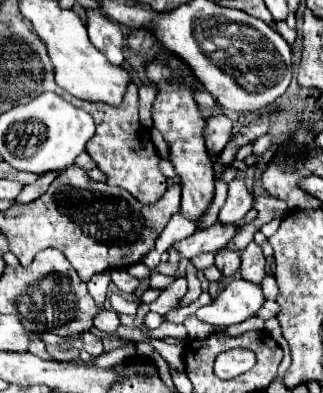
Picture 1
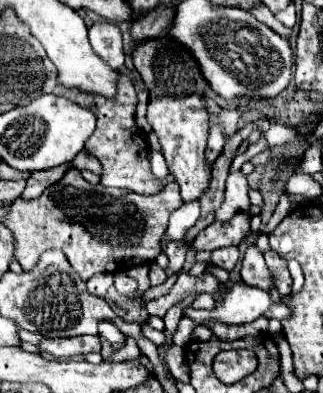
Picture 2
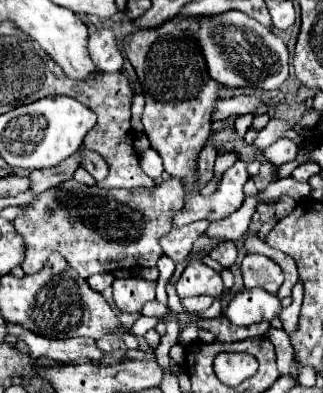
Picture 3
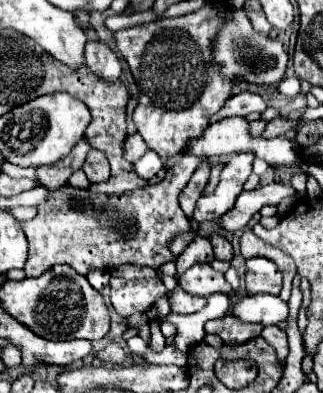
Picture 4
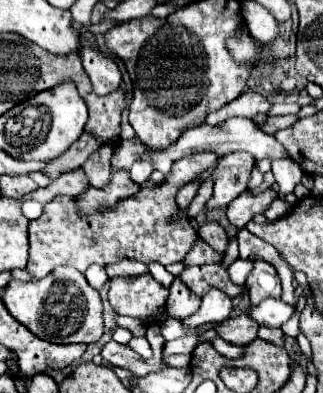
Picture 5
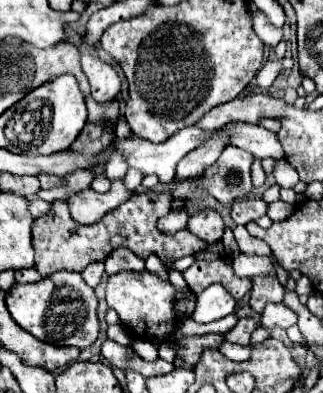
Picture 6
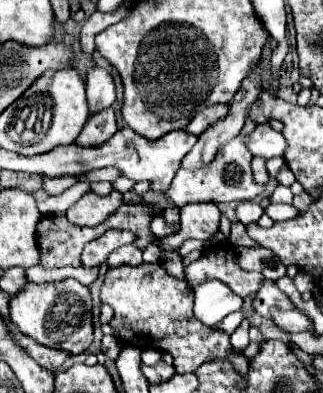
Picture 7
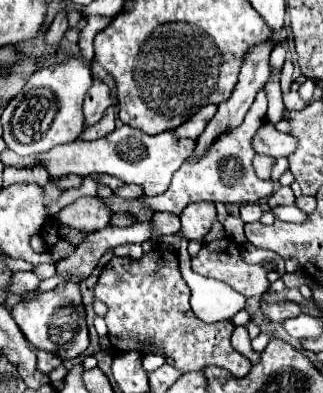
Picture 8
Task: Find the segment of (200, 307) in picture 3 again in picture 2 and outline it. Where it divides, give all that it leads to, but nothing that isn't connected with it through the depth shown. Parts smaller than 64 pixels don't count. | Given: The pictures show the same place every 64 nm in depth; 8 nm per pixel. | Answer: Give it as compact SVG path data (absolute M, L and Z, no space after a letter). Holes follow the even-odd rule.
M203 293L196 296L192 308L199 309L212 309L215 306L215 299L211 294Z

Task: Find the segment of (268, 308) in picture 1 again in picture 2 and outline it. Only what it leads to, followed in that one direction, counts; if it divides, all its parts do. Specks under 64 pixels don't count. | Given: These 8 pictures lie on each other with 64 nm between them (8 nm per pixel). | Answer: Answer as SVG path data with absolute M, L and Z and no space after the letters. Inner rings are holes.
M274 302L272 308L270 308L270 312L266 312L264 317L267 319L278 318L278 320L284 320L288 314L290 314L288 306L284 306L282 302Z

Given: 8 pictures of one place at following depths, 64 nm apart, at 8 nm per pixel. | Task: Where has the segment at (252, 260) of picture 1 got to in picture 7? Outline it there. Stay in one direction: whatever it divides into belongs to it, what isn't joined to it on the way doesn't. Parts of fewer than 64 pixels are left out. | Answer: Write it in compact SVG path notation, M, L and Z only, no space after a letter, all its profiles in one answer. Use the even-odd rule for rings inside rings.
M264 280L264 284L260 284L260 290L254 296L252 306L254 306L254 310L260 316L268 318L268 312L270 312L272 306L278 306L282 310L290 310L292 302L290 302L290 298L284 292L278 290L278 286L276 286L274 280Z

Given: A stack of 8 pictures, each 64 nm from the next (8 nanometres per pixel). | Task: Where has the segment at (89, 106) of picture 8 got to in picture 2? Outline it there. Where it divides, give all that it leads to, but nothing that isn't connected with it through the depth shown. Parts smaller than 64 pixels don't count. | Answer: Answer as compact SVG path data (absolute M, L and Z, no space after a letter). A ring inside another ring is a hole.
M96 20L90 28L90 44L94 52L114 70L120 70L124 64L124 50L122 50L122 34L114 22Z

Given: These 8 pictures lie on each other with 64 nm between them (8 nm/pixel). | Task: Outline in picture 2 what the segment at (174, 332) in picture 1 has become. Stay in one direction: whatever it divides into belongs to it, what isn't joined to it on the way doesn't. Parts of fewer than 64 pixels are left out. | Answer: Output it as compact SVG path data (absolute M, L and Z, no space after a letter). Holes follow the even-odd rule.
M182 317L175 333L173 334L173 343L180 346L186 347L186 344L189 342L189 336L191 335L192 330L195 326L201 324L196 322L189 317Z

